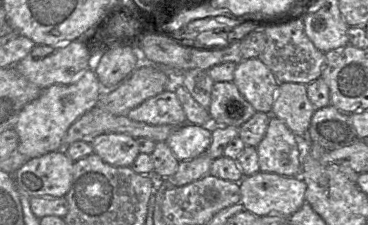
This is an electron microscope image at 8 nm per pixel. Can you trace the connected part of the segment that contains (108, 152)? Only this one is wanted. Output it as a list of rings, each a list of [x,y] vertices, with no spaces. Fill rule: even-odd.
[[[123,133],[101,134],[93,139],[91,146],[104,162],[118,167],[130,166],[140,153],[135,139]]]

